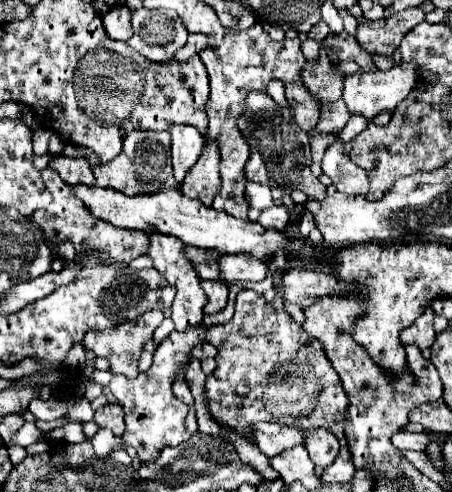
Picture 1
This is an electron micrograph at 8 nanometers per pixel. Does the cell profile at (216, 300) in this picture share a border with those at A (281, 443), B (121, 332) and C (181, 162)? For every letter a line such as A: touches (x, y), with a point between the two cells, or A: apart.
A: apart
B: apart
C: apart

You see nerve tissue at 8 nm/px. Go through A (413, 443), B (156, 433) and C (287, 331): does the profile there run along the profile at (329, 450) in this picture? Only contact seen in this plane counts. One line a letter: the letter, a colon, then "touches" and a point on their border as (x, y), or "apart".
A: apart
B: apart
C: touches (322, 427)

